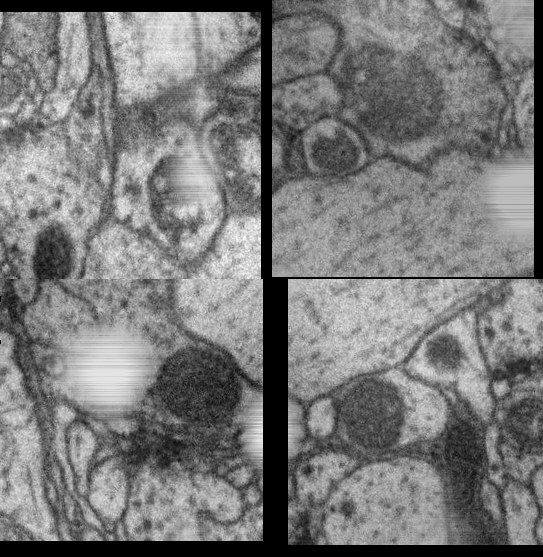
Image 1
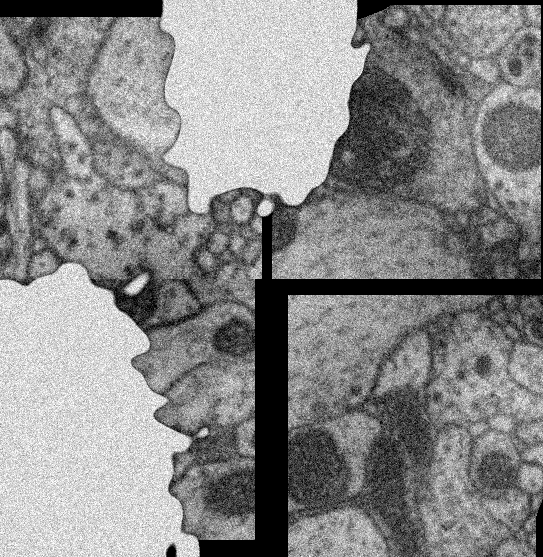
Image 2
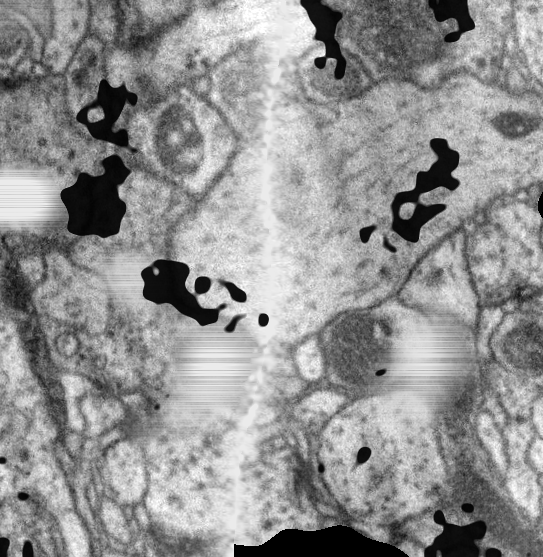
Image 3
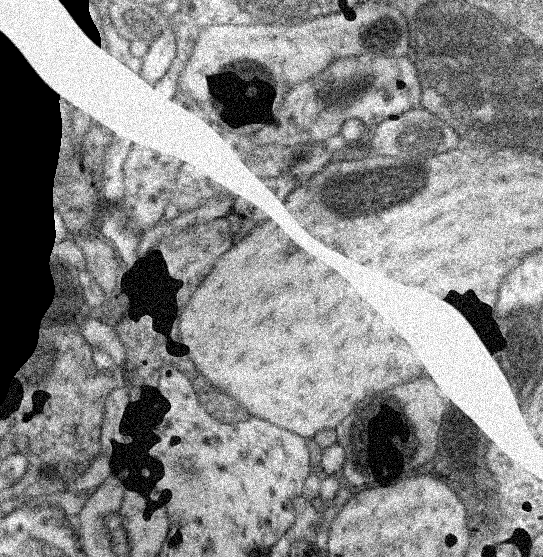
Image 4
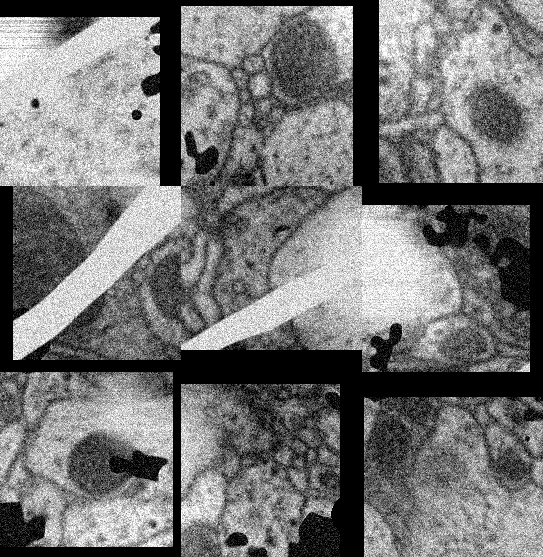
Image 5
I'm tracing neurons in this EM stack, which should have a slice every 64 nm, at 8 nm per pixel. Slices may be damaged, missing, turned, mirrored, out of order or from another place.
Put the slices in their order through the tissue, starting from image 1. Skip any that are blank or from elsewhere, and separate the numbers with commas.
1, 3, 2, 4, 5

